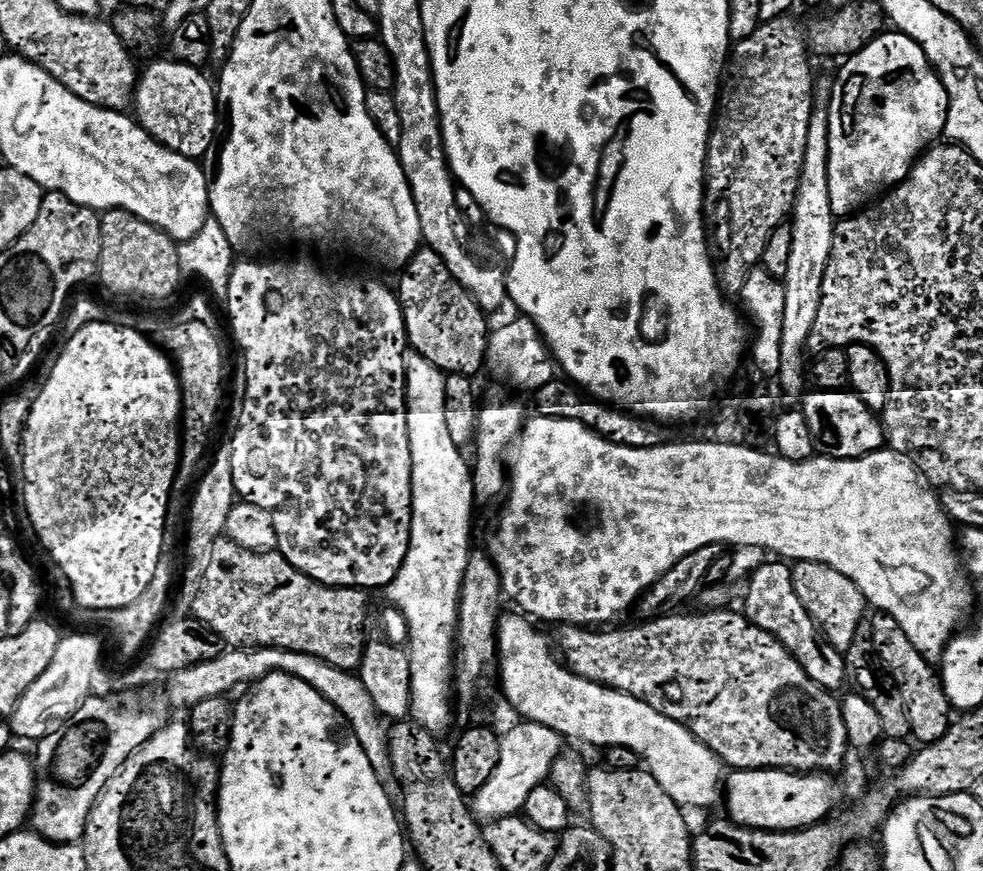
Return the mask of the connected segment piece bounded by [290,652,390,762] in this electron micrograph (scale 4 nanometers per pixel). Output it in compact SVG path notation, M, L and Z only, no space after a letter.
M301 652L291 653L290 660L292 660L292 665L290 665L292 676L302 678L302 682L306 682L306 686L314 686L314 690L318 690L318 694L322 694L322 698L326 698L326 702L330 702L340 711L342 718L351 728L354 738L358 738L362 750L366 750L366 758L370 758L374 762L390 761L389 725L386 723L386 717L378 710L378 706L374 706L374 698L370 698L370 690L366 690L359 675L356 672L338 670L334 666L330 666L330 662L322 662L322 658L314 658L310 654Z

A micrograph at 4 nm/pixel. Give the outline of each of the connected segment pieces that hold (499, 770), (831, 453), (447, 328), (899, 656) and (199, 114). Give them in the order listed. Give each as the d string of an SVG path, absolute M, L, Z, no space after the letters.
M518 722L500 741L500 758L490 780L473 795L472 808L482 820L494 821L523 811L530 791L541 787L552 773L553 763L564 751L564 738L541 723Z
M851 390L809 391L803 397L802 411L819 455L829 456L831 460L857 460L885 447L883 419L872 412L870 406L866 406L866 402L862 402L862 398L858 398Z
M427 246L421 247L408 267L403 269L398 287L404 325L408 331L411 351L422 354L426 362L453 376L479 377L488 358L489 317L474 298L446 270L446 262Z
M876 612L873 617L870 620L871 638L874 642L876 659L882 665L886 676L888 671L887 679L902 694L902 702L906 702L906 714L910 714L911 739L920 746L938 742L938 738L942 738L952 725L954 709L946 698L946 690L940 682L937 669L926 657L918 654L918 650L914 650L914 642L906 638L902 626L898 626L898 622L890 618L890 614Z
M157 59L143 69L136 86L134 116L148 135L159 144L200 162L216 140L218 92L201 69L181 64L175 59Z

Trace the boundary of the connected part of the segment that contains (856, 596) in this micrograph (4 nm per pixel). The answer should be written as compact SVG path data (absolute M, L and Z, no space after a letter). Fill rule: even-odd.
M802 560L793 563L791 570L794 578L794 592L798 594L802 606L806 606L810 618L814 618L814 622L820 627L830 646L847 654L850 650L850 642L854 642L858 634L858 626L866 620L864 616L866 601L862 590L858 590L858 586L854 586L854 582L846 578L846 574L838 574L838 570L822 562Z

